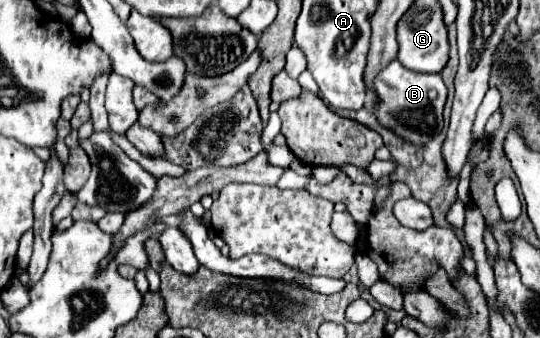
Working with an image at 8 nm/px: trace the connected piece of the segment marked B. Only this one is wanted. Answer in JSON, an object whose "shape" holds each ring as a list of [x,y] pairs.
{"shape":[[[393,61],[375,79],[375,91],[379,97],[379,103],[375,105],[375,115],[379,123],[401,139],[413,145],[423,145],[441,133],[447,87],[439,73],[415,73],[405,69],[399,61]]]}

